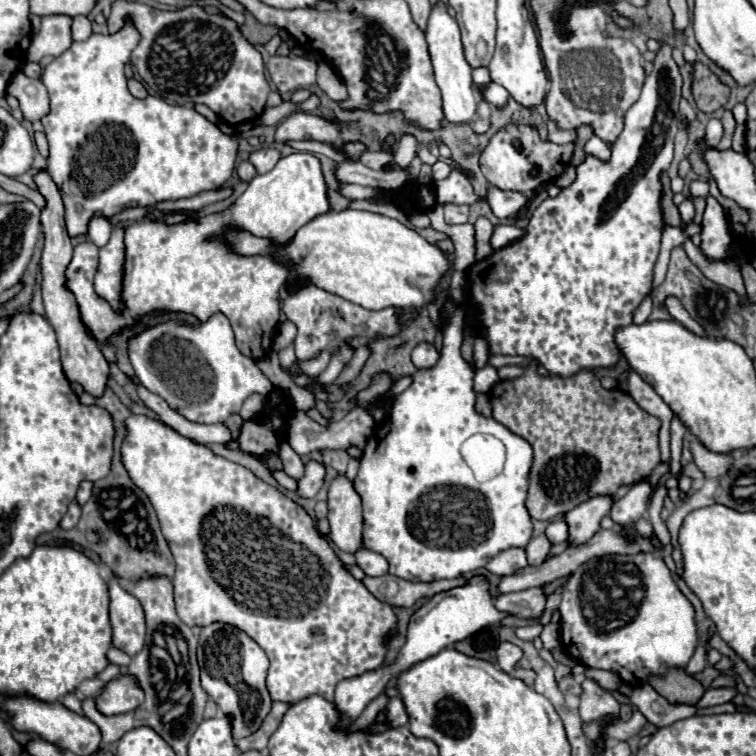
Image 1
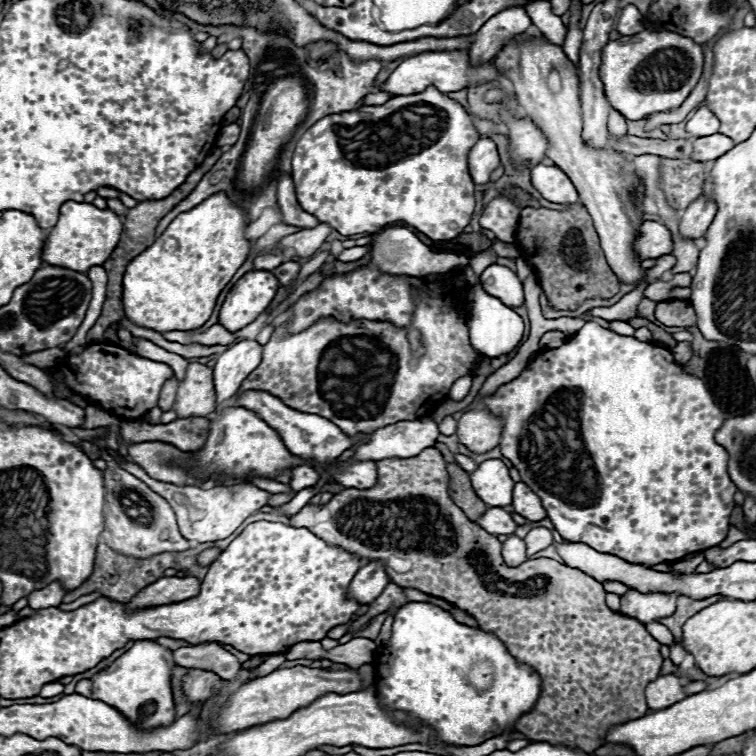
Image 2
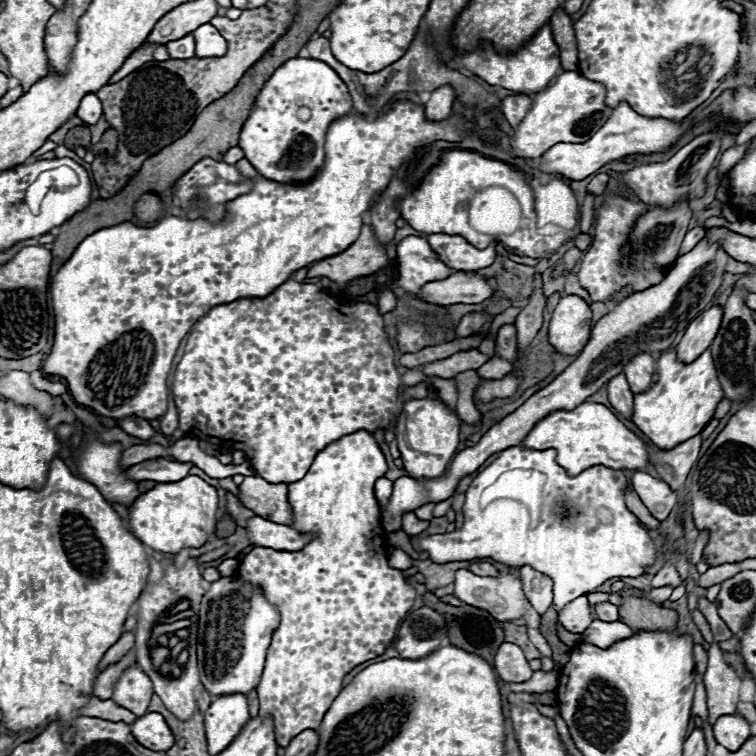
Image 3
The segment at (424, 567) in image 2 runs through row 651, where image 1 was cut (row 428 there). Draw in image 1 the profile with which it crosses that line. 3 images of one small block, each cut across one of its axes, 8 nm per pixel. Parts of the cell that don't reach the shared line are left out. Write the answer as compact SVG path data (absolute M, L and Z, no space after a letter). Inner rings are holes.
M532 360L532 366L518 378L514 380L508 380L508 382L498 382L492 392L490 392L490 404L492 404L492 416L504 424L510 432L522 436L524 440L528 440L532 444L532 450L534 450L534 458L532 458L532 468L530 468L530 488L528 488L528 496L526 496L526 508L530 512L532 518L536 520L552 520L554 516L560 516L572 508L576 508L578 504L590 500L592 496L612 496L618 488L622 486L630 486L634 484L636 480L644 478L644 476L650 476L650 472L654 470L654 466L660 462L660 450L658 450L658 430L660 430L660 420L648 412L644 412L634 400L630 394L622 394L618 388L614 390L604 390L600 386L600 380L594 378L592 372L588 370L582 370L570 378L560 378L560 376L548 376L548 378L542 378L536 374L536 362Z

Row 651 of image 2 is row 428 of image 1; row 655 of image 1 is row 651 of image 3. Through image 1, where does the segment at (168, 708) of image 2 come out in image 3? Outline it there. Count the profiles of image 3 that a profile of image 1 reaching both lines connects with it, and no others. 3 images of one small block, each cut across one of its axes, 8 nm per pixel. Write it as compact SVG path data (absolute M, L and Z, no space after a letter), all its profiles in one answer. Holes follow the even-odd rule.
M358 430L358 432L354 432L354 434L346 434L346 436L342 436L342 438L334 440L334 442L330 442L326 448L322 448L322 450L316 454L314 464L310 466L308 474L306 474L302 480L288 484L288 504L290 504L290 508L292 508L292 528L294 528L294 530L300 530L302 534L308 534L308 532L310 532L310 534L314 534L314 538L312 538L302 550L298 550L298 552L286 552L286 550L278 550L278 552L276 552L276 550L270 550L270 548L256 546L256 548L252 548L252 550L242 558L242 562L240 562L238 570L236 570L238 580L242 580L242 582L246 582L246 584L250 584L250 586L254 586L254 588L256 588L256 586L262 588L262 594L266 596L266 600L268 600L272 606L276 606L276 608L278 608L278 614L280 614L280 624L278 624L278 628L276 628L274 634L272 634L272 642L270 642L270 648L268 648L268 652L266 652L264 674L262 674L262 680L260 680L256 692L258 692L258 698L260 698L260 716L262 716L262 718L270 716L270 718L272 718L272 722L274 722L276 744L282 746L282 748L286 748L286 746L290 744L290 740L292 740L294 736L298 736L300 732L304 732L304 730L316 730L316 728L320 726L320 722L322 722L322 718L324 718L328 706L334 702L336 694L342 690L344 676L346 676L354 666L362 664L362 662L366 662L366 660L372 660L372 658L376 658L376 656L380 656L380 654L384 654L384 650L386 650L386 648L392 644L392 640L394 640L398 622L408 614L408 610L410 610L412 604L414 604L416 588L408 582L408 578L406 578L400 570L396 570L396 568L392 568L392 566L388 564L388 540L386 540L386 532L384 532L382 522L380 522L380 504L376 502L374 490L372 490L376 478L382 478L382 476L386 474L386 470L388 470L386 458L384 458L382 450L378 448L378 444L376 444L376 440L372 438L370 432Z

